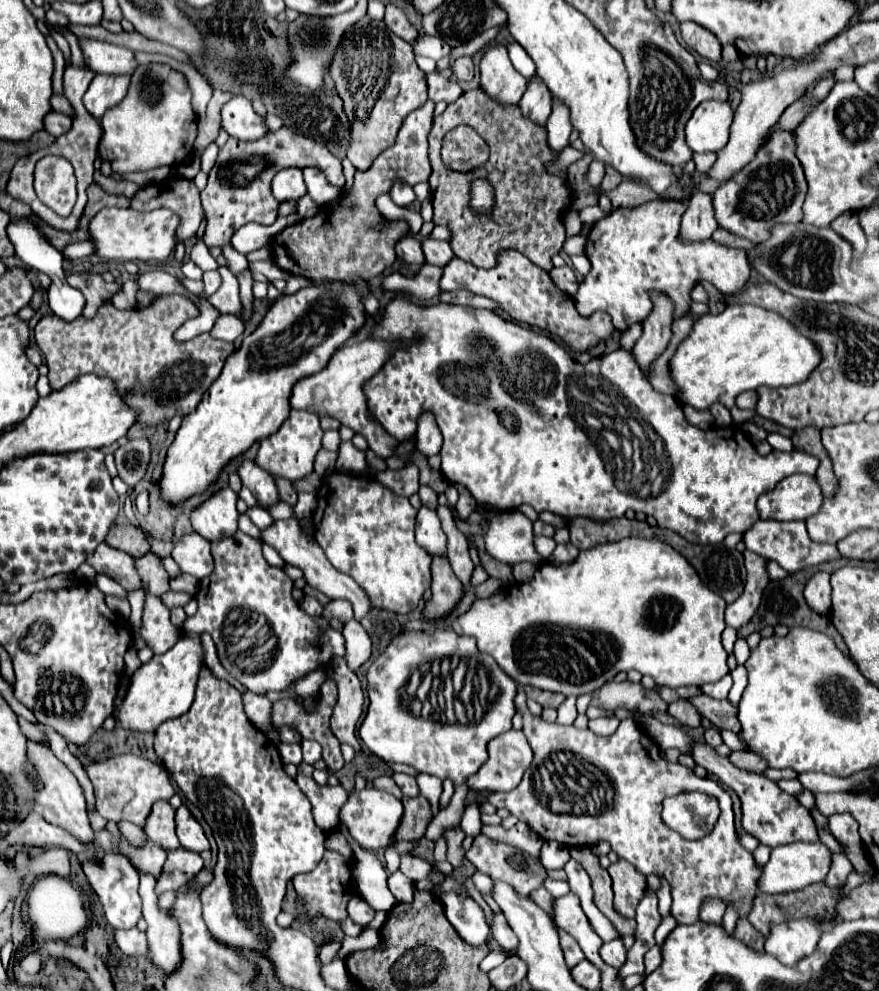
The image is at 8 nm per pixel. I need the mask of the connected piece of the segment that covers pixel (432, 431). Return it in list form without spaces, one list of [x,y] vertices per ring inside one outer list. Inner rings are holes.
[[[423,414],[419,418],[419,428],[417,428],[417,450],[423,456],[435,456],[441,450],[441,432],[437,428],[437,424],[433,422],[433,414]]]

